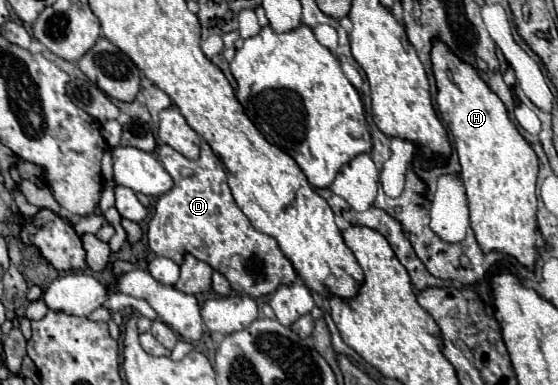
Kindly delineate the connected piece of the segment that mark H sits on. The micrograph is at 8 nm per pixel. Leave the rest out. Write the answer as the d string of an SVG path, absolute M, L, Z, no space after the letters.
M440 39L430 51L436 79L436 103L454 135L462 167L462 183L470 207L470 223L482 251L502 251L532 269L536 259L536 175L538 157L520 135L500 97L480 79L474 67L456 59Z

